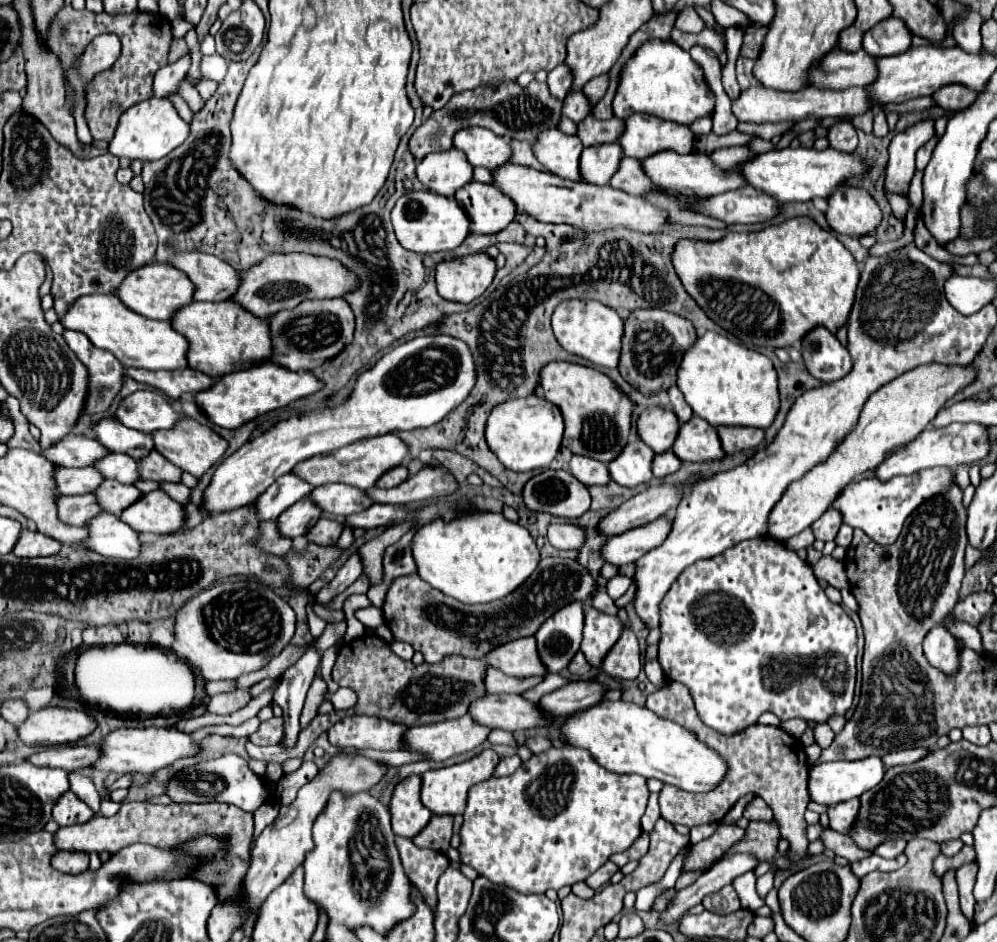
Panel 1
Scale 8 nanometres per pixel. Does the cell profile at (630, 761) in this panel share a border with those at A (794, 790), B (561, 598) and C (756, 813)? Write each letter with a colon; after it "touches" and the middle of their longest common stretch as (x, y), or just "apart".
A: touches (699, 741)
B: apart
C: apart

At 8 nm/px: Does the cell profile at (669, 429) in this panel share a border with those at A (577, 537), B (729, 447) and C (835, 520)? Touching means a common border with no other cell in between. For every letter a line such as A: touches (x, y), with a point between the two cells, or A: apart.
A: apart
B: apart
C: apart

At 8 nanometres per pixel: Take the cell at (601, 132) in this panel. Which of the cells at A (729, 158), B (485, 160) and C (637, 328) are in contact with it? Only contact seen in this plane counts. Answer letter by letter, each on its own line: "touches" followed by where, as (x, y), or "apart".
A: apart
B: apart
C: apart

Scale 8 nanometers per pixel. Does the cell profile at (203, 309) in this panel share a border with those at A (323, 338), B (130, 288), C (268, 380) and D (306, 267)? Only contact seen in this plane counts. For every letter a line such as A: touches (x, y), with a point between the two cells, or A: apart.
A: touches (271, 339)
B: touches (180, 309)
C: touches (242, 369)
D: touches (248, 310)

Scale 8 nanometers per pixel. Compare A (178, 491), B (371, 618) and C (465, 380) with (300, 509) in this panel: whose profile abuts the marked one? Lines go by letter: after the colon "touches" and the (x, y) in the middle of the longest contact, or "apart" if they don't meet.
A: apart
B: apart
C: touches (291, 505)

